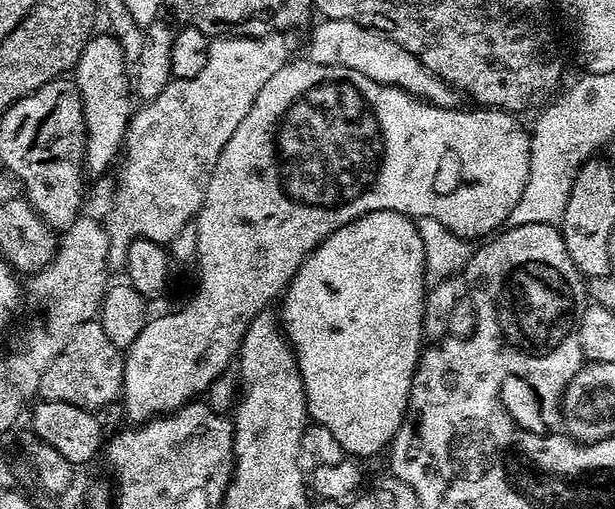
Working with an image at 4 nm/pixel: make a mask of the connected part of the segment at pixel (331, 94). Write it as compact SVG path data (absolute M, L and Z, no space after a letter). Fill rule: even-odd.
M309 58L302 59L296 64L295 61L288 62L281 70L277 70L277 74L273 74L273 78L269 78L269 82L265 82L265 86L261 86L261 94L257 94L253 106L249 106L249 114L241 118L237 130L233 130L233 138L225 142L225 150L221 150L217 158L215 174L209 178L209 186L205 190L199 215L193 221L195 233L193 259L195 259L195 268L199 271L199 282L191 300L183 310L175 314L148 319L138 332L137 338L124 353L121 405L123 404L125 414L131 420L129 422L134 425L142 425L162 414L172 414L200 397L197 395L204 395L214 380L235 364L233 363L235 355L238 354L251 323L275 299L276 303L286 293L288 284L303 265L303 259L311 255L312 250L320 242L329 238L329 234L341 230L341 226L374 212L396 212L401 216L412 218L435 219L447 227L453 235L459 236L466 242L473 242L475 239L478 241L480 238L498 233L510 221L513 206L517 206L525 190L525 182L529 176L531 138L528 129L523 129L515 121L518 119L512 113L505 112L502 108L482 106L472 107L472 112L458 112L455 106L428 104L418 96L410 96L400 88L391 88L387 84L373 82L365 78L365 74L357 74L357 70L314 64Z

